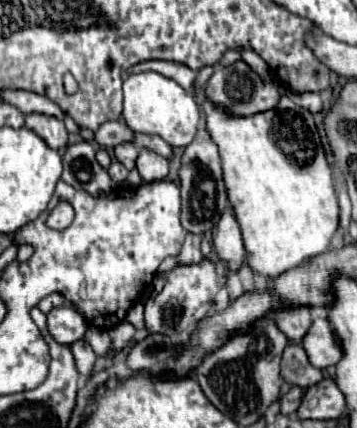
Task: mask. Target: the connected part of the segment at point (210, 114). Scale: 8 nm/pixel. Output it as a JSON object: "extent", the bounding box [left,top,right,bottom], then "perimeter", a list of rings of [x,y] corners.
{"extent":[204,95,340,277],"perimeter":[[[288,95],[280,97],[276,109],[256,113],[254,117],[230,117],[210,101],[204,101],[204,111],[208,133],[220,149],[228,201],[240,223],[248,265],[252,271],[258,271],[266,277],[278,277],[282,271],[294,269],[314,255],[328,251],[330,241],[340,227],[340,209],[334,191],[332,169],[326,161],[312,113],[296,105]]]}

